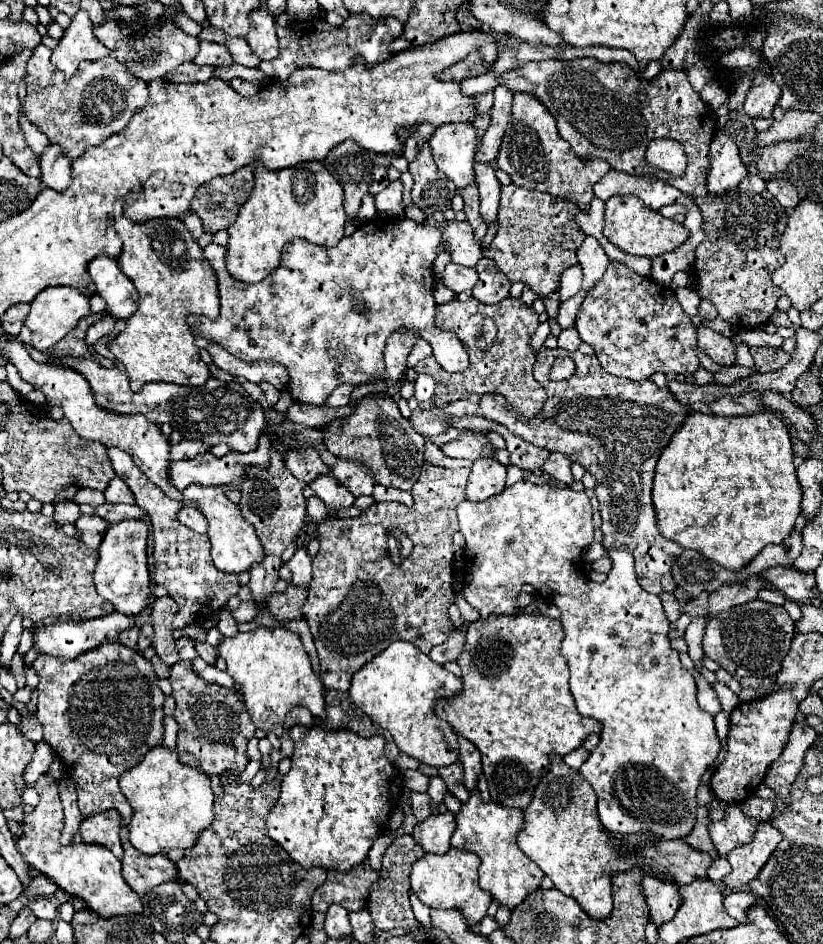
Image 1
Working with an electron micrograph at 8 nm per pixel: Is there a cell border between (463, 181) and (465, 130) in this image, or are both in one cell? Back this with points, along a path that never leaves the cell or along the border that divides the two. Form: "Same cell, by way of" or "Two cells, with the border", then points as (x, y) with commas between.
Same cell, by way of (459, 178)

